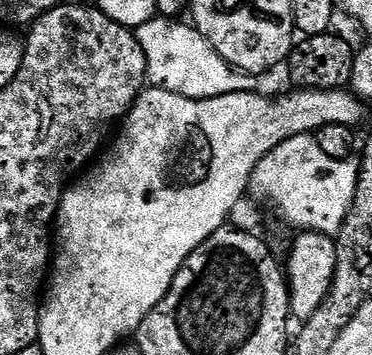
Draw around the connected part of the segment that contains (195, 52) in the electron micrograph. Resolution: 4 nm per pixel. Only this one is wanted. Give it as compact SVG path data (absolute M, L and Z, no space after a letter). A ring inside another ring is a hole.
M170 17L163 18L161 22L162 27L154 27L155 24L149 22L136 29L136 47L139 52L146 51L146 75L150 78L151 88L176 93L180 97L189 99L211 99L243 90L243 72L232 70L230 64L225 63L223 59L215 58L215 53L210 47L199 45L200 36L189 22L178 23L182 21L175 21ZM189 71L202 76L192 80L191 83L182 83ZM213 75L218 87L210 83Z

